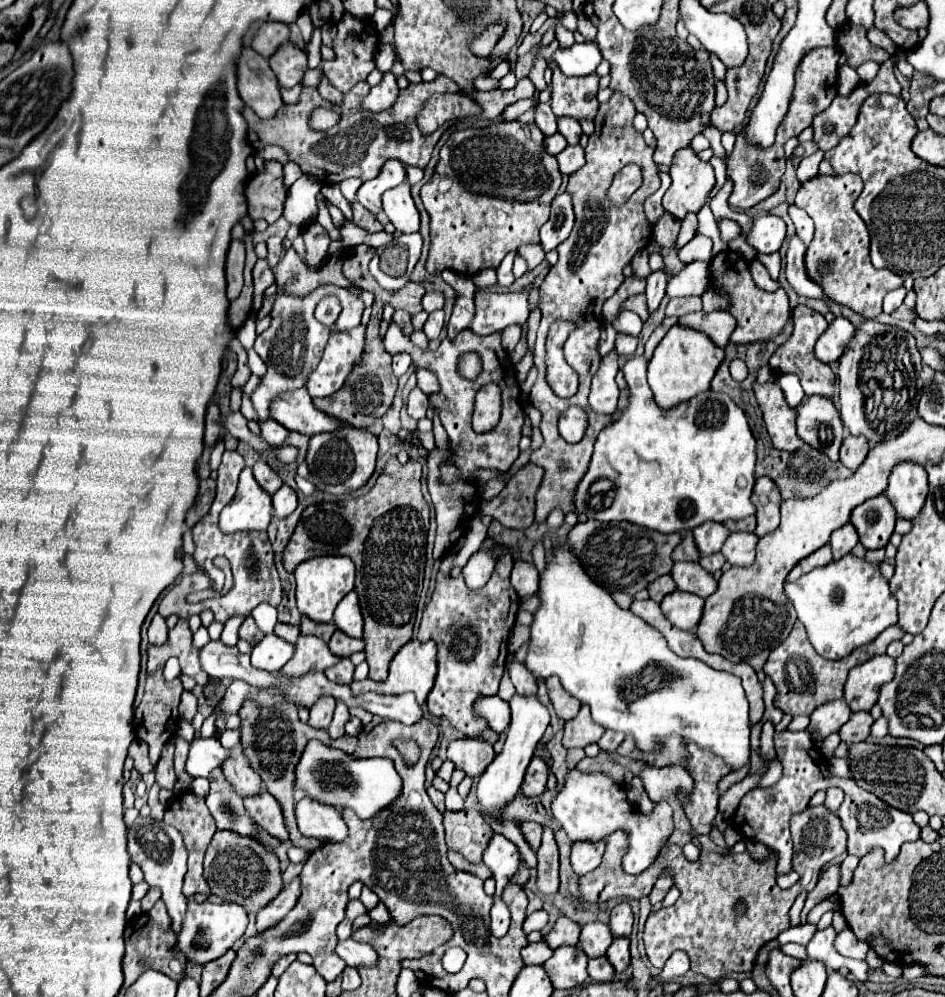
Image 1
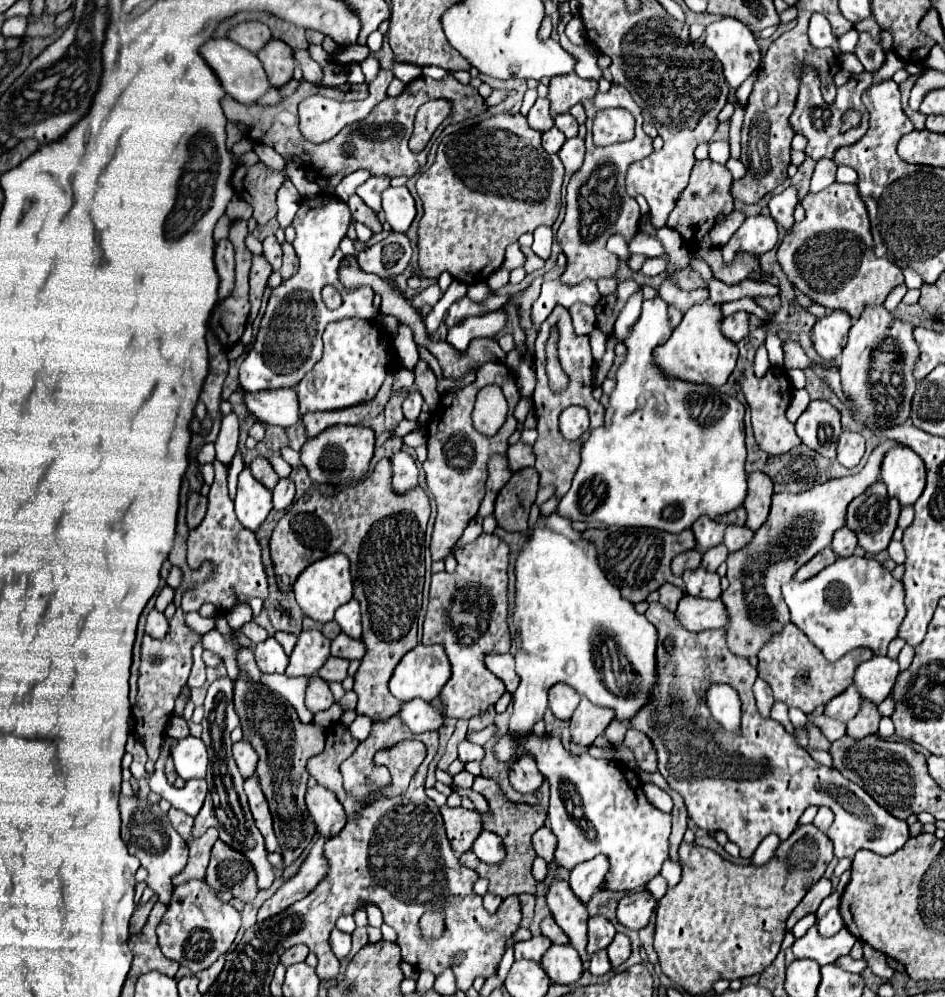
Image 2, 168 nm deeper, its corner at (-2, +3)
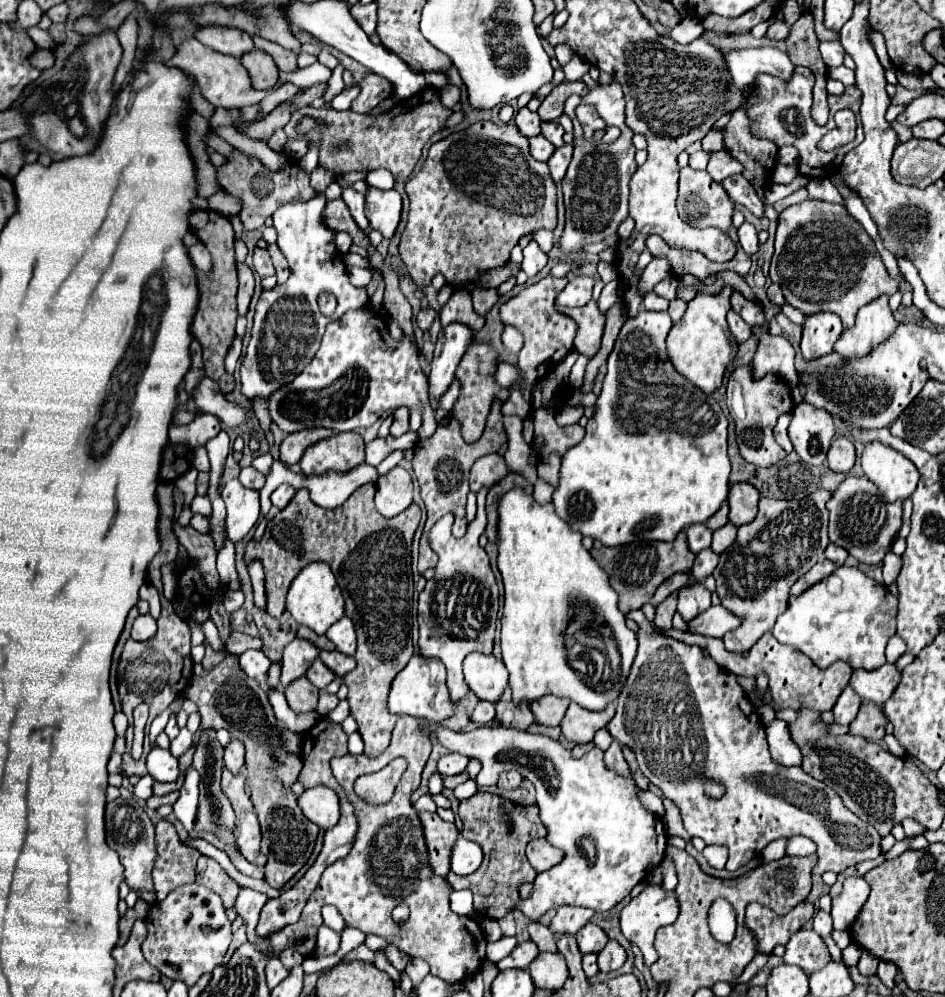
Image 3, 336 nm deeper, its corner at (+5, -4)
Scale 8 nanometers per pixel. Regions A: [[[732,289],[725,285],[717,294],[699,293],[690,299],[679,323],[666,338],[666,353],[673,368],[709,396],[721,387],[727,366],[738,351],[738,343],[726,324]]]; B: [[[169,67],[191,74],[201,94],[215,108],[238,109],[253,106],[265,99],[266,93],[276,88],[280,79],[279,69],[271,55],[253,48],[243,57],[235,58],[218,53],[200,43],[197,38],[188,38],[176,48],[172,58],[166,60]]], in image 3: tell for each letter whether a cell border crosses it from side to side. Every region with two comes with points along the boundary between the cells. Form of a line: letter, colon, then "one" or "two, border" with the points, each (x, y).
A: one
B: two, border (240, 58), (240, 63), (248, 72), (250, 82), (256, 88), (263, 89), (266, 92)

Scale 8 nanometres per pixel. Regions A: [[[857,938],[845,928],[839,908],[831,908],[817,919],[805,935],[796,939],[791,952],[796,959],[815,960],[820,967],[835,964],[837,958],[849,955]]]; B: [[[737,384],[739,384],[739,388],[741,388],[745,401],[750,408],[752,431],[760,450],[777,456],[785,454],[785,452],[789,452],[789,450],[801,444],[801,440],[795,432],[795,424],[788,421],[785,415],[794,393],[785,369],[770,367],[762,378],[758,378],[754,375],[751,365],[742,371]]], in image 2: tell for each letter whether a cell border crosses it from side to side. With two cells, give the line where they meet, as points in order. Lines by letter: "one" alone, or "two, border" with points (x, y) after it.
A: two, border (817, 923), (818, 931), (824, 936), (834, 935), (842, 927), (844, 928)
B: one

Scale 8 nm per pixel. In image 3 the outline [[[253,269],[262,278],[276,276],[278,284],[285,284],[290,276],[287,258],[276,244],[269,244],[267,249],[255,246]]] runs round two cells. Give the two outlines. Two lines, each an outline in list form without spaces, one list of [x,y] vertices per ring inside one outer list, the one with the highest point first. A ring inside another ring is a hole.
[[[269,244],[268,251],[271,256],[272,263],[276,270],[276,281],[278,284],[285,284],[290,276],[287,258],[279,250],[276,244]]]
[[[255,246],[253,253],[253,269],[262,278],[276,276],[276,270],[267,249]]]

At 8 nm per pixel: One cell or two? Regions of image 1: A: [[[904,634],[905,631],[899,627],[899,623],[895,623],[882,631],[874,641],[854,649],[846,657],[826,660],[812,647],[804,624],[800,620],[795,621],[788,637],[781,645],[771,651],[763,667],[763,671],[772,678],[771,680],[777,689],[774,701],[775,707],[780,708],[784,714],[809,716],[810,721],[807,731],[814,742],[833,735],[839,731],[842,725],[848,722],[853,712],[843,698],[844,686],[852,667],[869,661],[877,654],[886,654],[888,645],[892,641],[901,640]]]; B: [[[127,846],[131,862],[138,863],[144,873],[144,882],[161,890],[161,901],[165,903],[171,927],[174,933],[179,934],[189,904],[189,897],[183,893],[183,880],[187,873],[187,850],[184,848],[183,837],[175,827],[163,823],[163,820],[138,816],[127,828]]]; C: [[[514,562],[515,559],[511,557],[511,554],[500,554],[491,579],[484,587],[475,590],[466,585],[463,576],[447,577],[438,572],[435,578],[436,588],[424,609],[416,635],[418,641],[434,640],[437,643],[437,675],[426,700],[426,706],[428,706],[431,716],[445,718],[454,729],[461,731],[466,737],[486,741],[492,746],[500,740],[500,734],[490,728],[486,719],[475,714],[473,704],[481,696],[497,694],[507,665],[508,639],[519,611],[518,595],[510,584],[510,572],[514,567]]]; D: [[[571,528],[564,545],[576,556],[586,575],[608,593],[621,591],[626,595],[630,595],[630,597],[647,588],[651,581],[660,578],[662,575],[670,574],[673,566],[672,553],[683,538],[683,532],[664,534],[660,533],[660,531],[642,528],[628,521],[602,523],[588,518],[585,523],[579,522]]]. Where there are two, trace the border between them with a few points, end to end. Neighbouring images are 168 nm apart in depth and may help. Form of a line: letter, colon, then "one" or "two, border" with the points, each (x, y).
A: two, border (843, 698), (823, 702), (809, 716)
B: one
C: one
D: one

